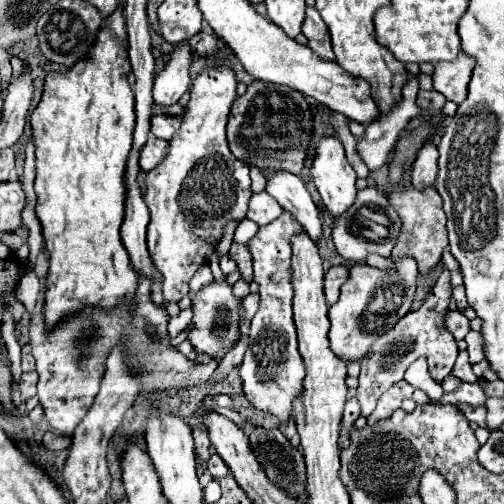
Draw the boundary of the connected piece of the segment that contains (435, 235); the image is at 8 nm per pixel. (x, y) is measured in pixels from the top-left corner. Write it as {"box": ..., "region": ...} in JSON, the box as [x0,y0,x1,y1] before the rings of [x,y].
{"box":[386,184,448,274],"region":[[[412,184],[394,186],[392,192],[386,194],[390,206],[398,212],[402,220],[400,236],[396,238],[392,258],[400,258],[402,254],[414,256],[420,268],[420,274],[428,274],[442,258],[442,250],[448,246],[448,232],[446,232],[446,214],[442,210],[442,198],[434,186],[426,186],[424,190],[414,188]]]}

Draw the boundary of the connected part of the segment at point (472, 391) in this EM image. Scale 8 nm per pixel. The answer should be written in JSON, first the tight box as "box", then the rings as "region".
{"box":[442,382,486,406],"region":[[[460,382],[460,388],[450,392],[450,394],[444,394],[442,398],[444,404],[456,404],[456,402],[468,402],[472,406],[484,406],[486,402],[486,396],[482,392],[482,388],[478,384],[464,384]]]}

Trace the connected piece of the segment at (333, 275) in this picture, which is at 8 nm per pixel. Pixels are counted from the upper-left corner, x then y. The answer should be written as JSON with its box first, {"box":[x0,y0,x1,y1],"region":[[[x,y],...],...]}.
{"box":[324,266,348,306],"region":[[[332,266],[326,276],[324,276],[324,294],[326,294],[326,304],[332,306],[338,296],[340,296],[340,286],[346,282],[348,278],[348,268],[344,266]]]}

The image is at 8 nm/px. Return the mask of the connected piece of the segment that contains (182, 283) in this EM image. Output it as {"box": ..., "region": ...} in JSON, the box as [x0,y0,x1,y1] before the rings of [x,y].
{"box":[144,62,250,304],"region":[[[222,62],[216,66],[204,68],[198,78],[192,82],[190,100],[186,112],[182,114],[182,124],[168,142],[168,154],[158,166],[146,174],[144,202],[150,210],[148,224],[148,250],[154,260],[154,266],[164,276],[164,304],[178,302],[188,294],[188,282],[196,270],[206,262],[216,248],[216,242],[222,238],[224,226],[228,220],[244,220],[250,200],[250,168],[236,160],[226,142],[226,122],[232,102],[236,100],[236,74],[230,64]]]}

